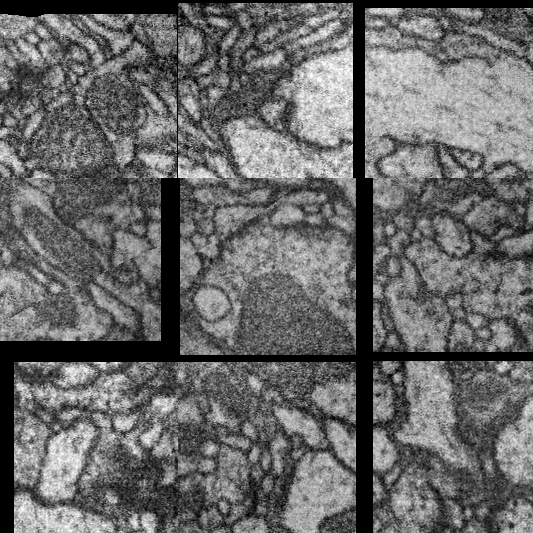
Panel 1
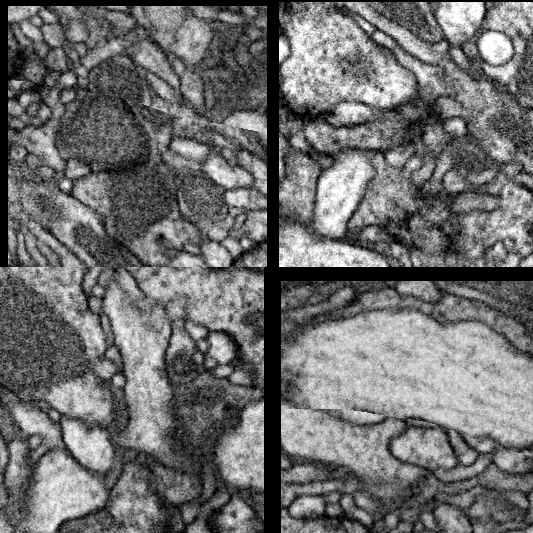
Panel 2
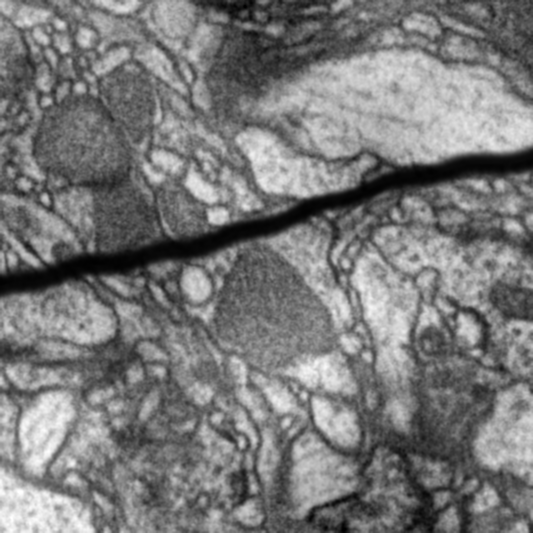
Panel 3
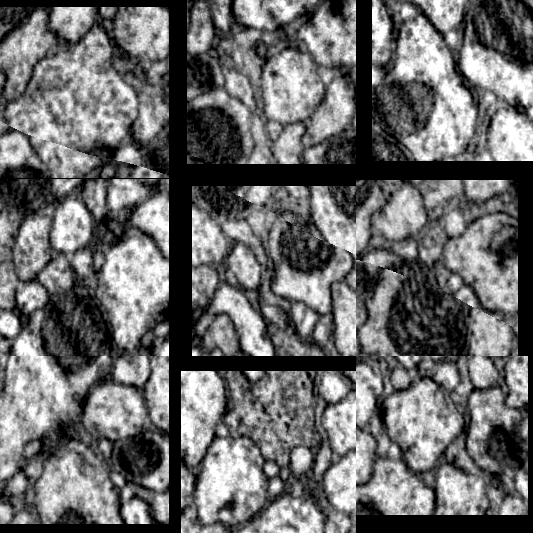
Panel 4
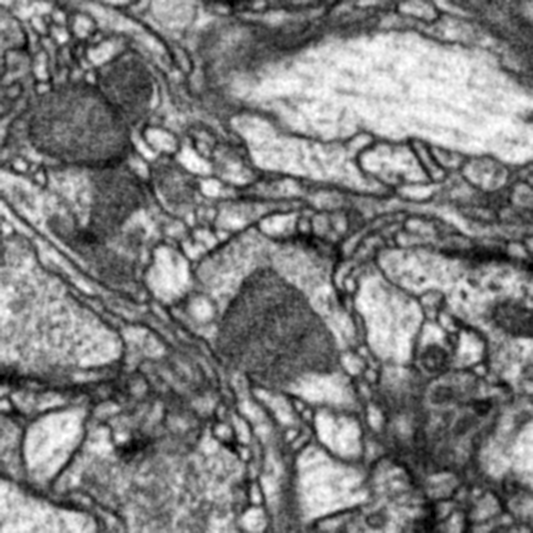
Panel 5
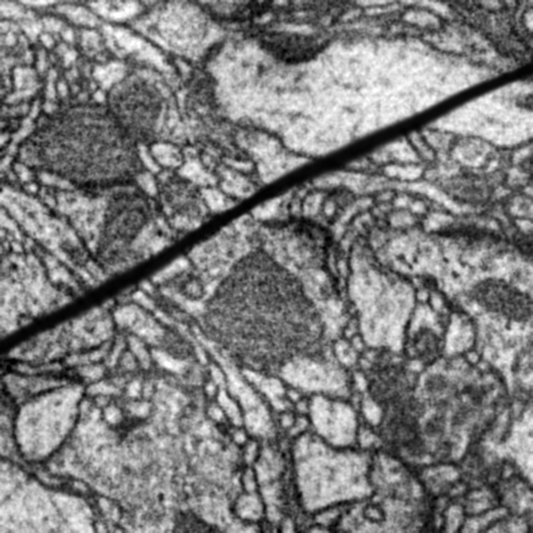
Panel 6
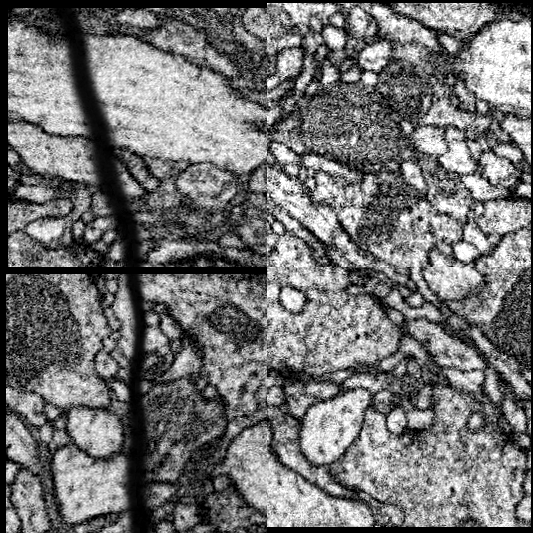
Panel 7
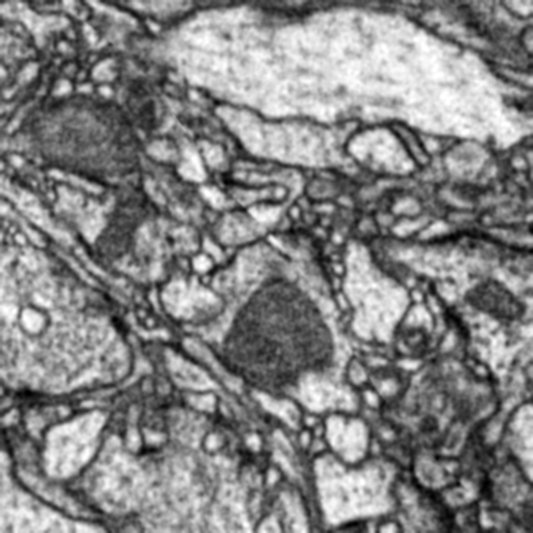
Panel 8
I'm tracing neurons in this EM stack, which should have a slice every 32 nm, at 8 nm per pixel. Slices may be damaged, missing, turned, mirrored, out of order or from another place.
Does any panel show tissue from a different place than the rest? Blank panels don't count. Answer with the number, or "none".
4

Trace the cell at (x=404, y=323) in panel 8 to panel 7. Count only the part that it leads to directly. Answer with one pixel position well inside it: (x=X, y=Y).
(x=150, y=360)

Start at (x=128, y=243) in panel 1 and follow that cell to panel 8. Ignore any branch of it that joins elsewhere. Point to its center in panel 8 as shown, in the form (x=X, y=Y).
(x=185, y=299)

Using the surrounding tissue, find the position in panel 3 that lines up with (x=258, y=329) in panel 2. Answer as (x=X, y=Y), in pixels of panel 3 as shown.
(x=507, y=308)

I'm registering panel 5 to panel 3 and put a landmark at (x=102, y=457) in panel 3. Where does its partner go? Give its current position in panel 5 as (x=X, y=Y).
(x=105, y=472)

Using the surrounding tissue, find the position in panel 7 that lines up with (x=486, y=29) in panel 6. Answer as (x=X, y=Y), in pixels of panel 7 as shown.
(x=209, y=28)

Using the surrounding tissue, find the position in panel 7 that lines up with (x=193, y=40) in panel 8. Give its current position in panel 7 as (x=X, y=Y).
(x=486, y=53)

